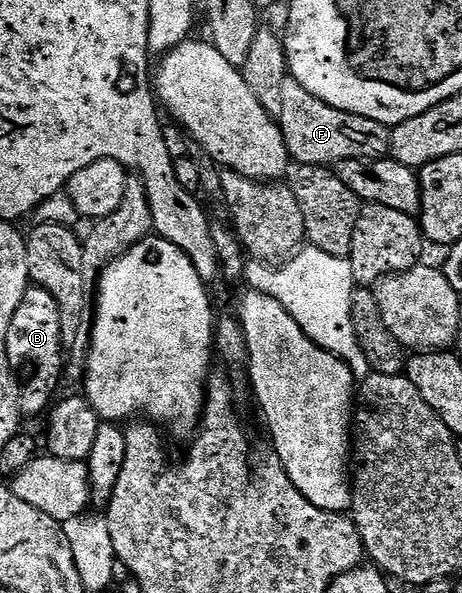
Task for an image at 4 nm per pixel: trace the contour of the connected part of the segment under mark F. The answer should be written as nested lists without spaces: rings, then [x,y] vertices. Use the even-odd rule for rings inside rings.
[[[291,77],[282,85],[282,113],[278,122],[289,156],[300,165],[335,165],[342,159],[382,159],[392,149],[392,132],[385,123],[334,109],[334,105],[326,105],[326,101],[302,89]]]

